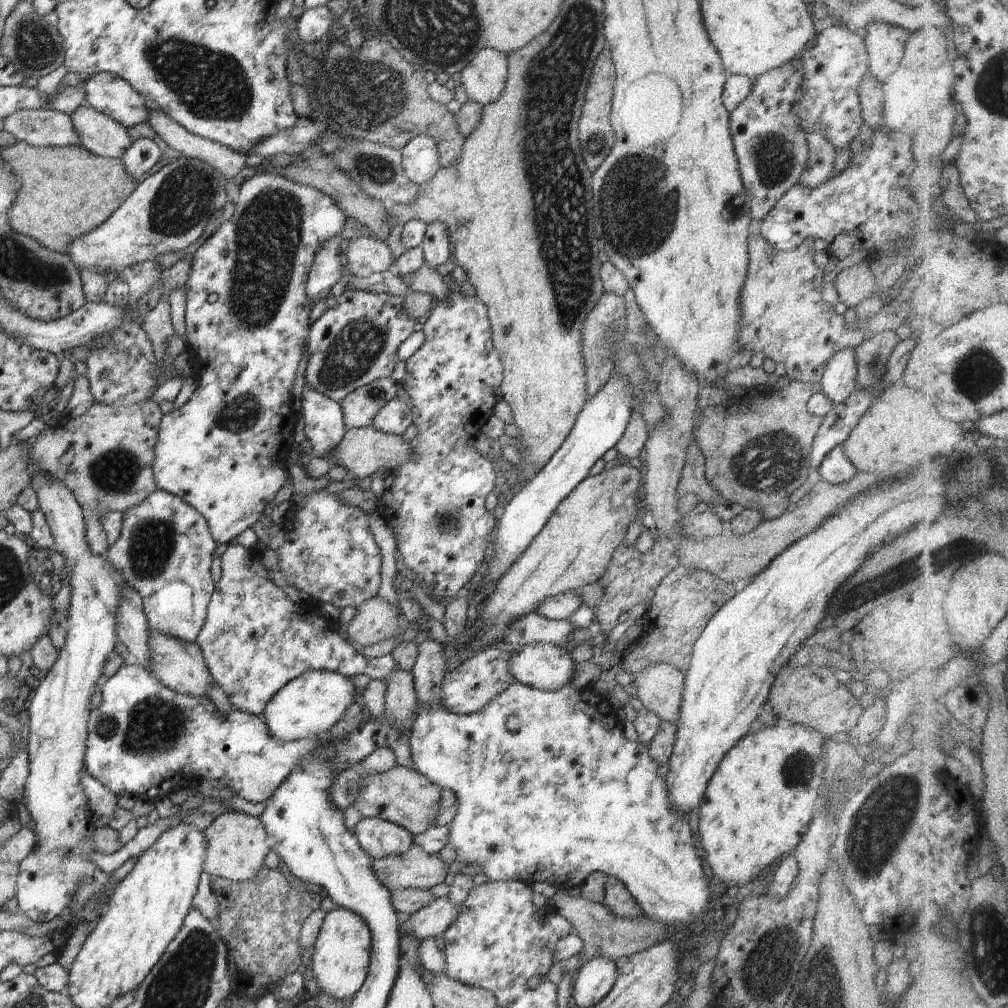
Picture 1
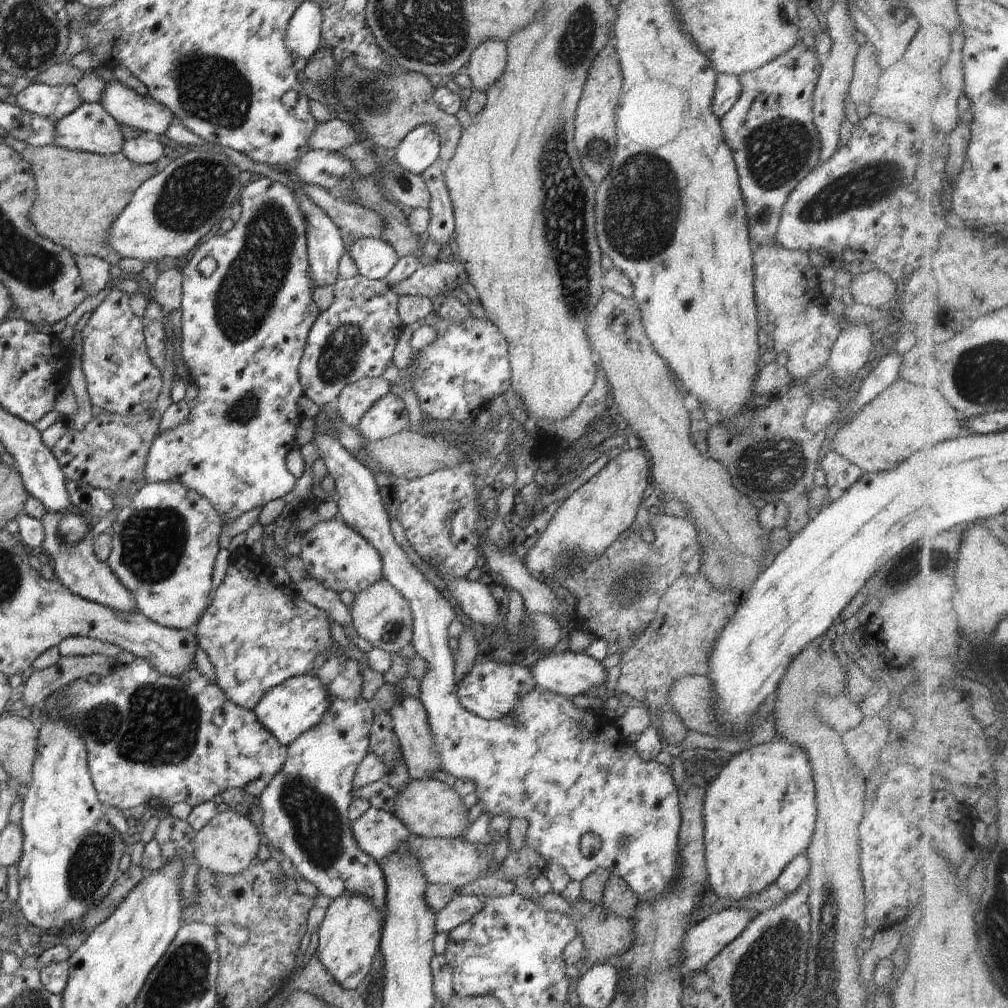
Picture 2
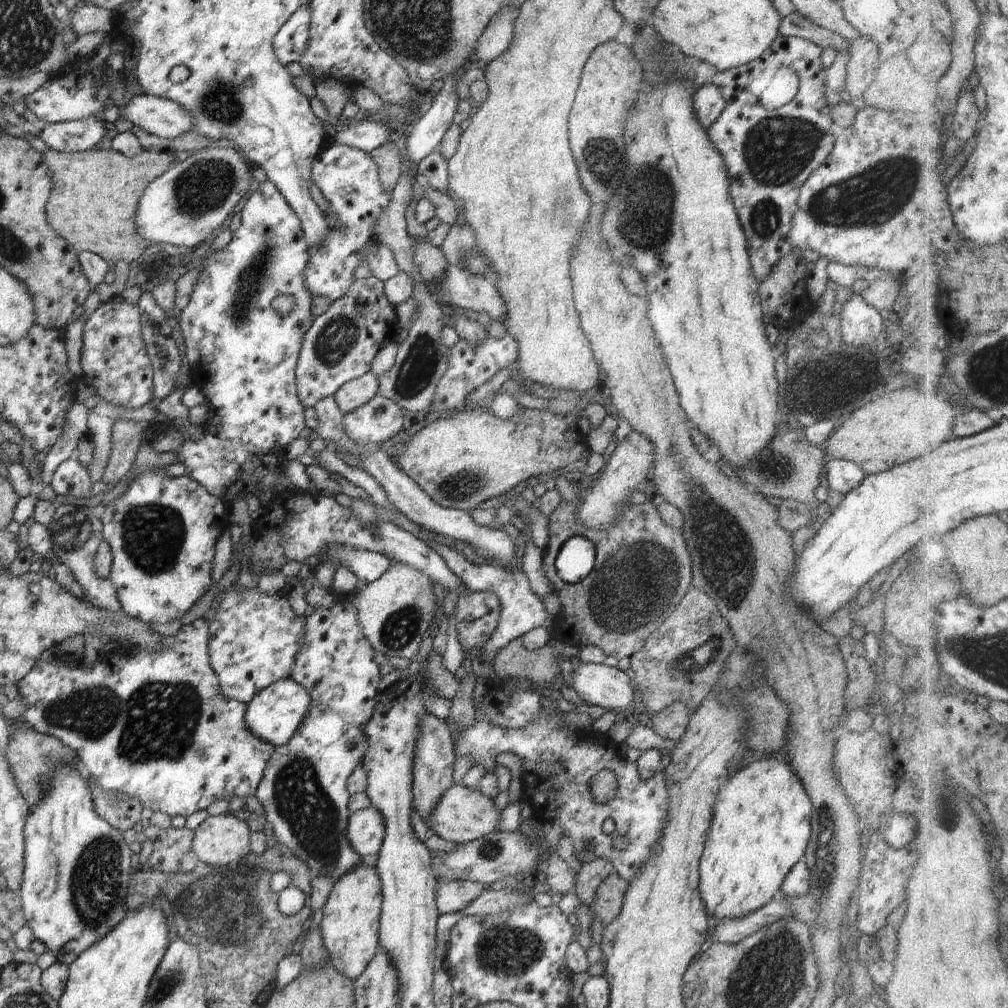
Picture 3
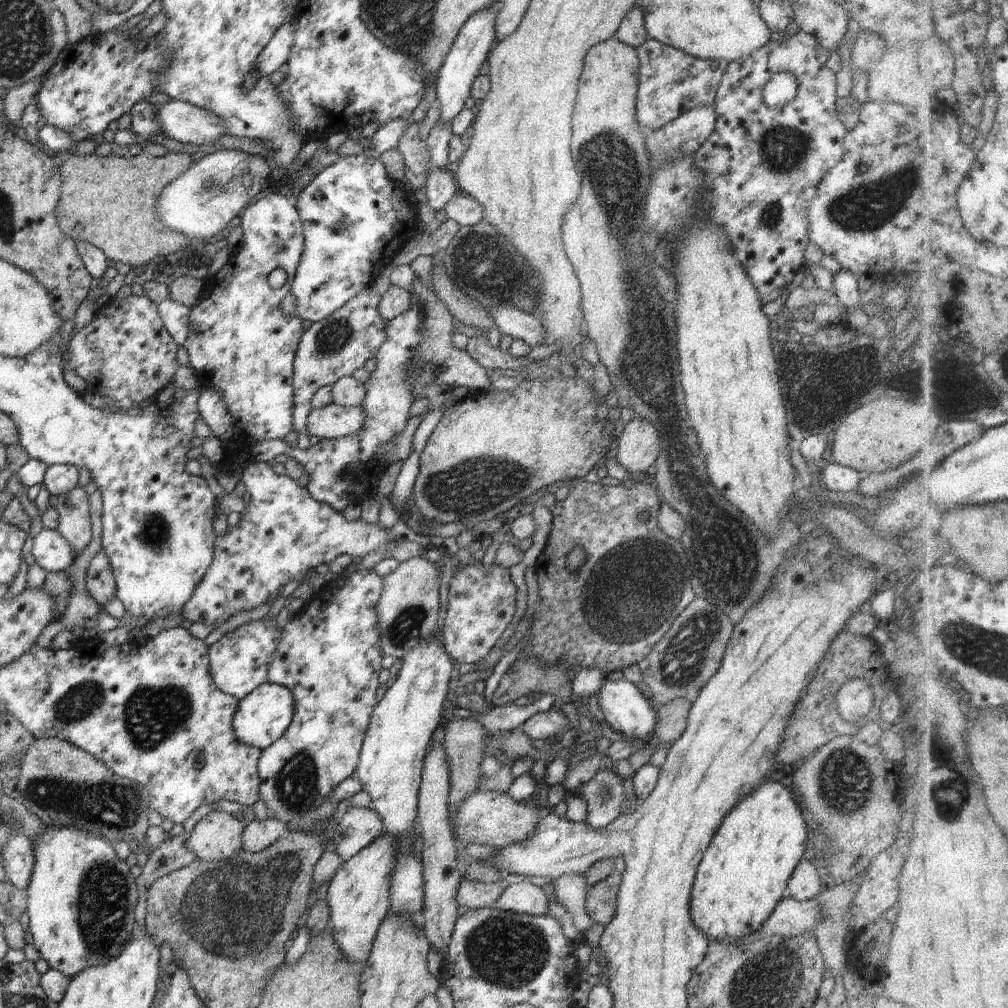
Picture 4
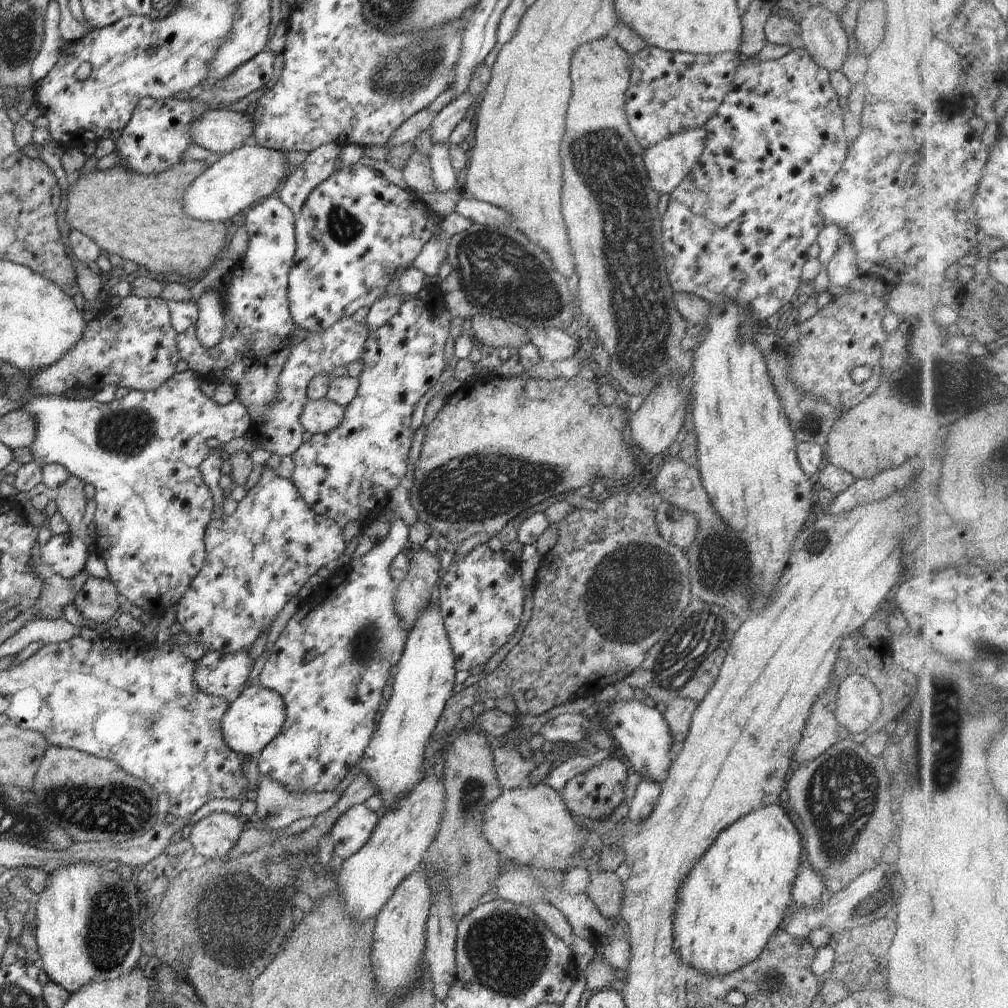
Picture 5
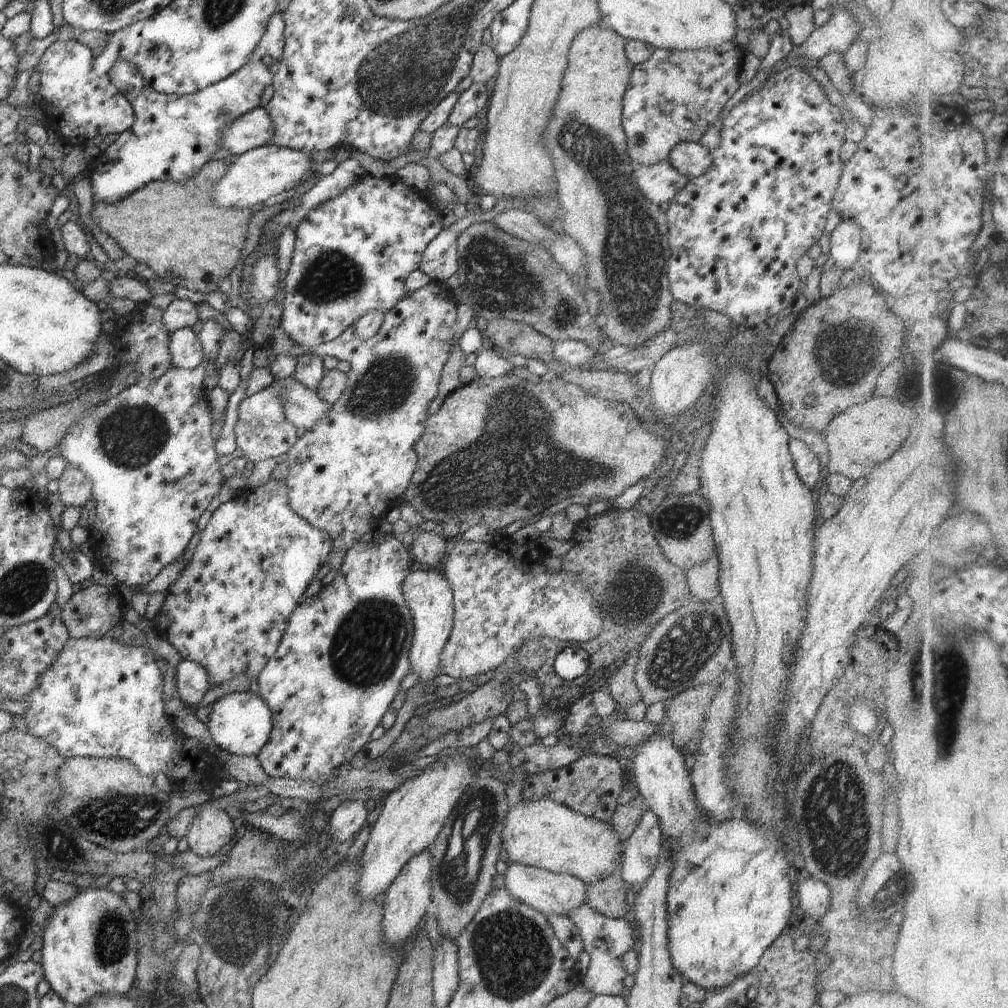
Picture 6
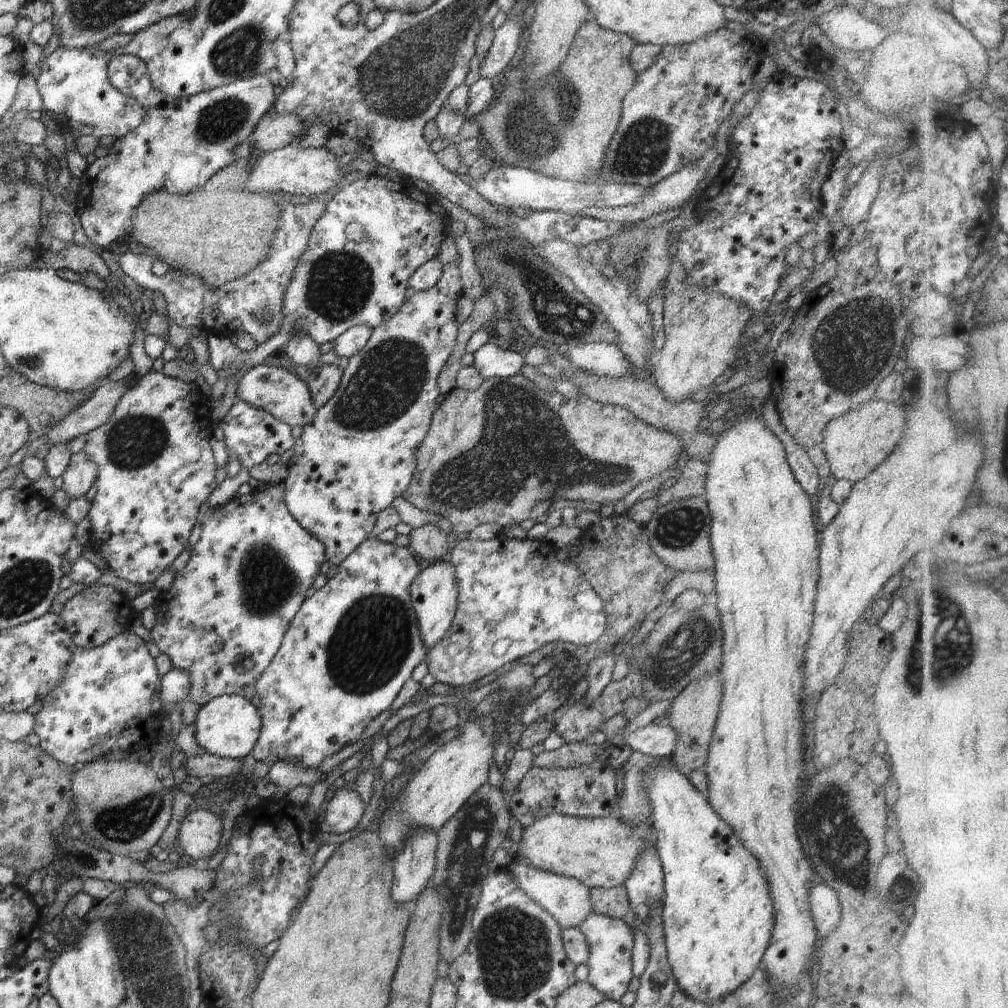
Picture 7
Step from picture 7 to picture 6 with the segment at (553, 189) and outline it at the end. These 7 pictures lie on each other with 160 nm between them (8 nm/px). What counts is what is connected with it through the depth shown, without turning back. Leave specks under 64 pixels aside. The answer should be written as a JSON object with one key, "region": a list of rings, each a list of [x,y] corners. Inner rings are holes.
{"region":[[[668,158],[655,165],[641,166],[632,173],[631,181],[644,198],[660,206],[662,202],[670,202],[686,186],[687,178],[672,168]]]}

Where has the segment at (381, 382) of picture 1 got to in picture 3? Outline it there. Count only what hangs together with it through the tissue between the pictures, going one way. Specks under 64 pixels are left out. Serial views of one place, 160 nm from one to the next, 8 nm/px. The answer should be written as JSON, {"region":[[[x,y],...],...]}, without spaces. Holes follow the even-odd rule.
{"region":[[[366,373],[361,377],[345,382],[334,394],[333,398],[343,413],[350,412],[377,395],[379,382],[377,375]]]}

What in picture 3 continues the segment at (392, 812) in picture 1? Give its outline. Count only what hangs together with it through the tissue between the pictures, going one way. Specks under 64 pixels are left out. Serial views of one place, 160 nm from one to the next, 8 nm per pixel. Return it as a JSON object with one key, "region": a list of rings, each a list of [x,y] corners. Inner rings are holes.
{"region":[[[452,785],[444,795],[441,796],[437,808],[429,817],[429,834],[436,834],[444,840],[465,845],[469,842],[486,837],[487,834],[495,833],[499,830],[501,820],[501,810],[496,806],[493,798],[468,788],[464,785]]]}

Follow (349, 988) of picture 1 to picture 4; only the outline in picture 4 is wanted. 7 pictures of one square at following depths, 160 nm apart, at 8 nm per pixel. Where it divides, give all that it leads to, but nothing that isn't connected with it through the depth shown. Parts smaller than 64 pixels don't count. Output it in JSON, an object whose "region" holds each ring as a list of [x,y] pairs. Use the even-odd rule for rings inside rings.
{"region":[[[384,832],[359,854],[344,861],[330,882],[325,900],[330,912],[331,933],[348,962],[366,962],[376,934],[389,914],[390,878],[396,866],[396,838]]]}

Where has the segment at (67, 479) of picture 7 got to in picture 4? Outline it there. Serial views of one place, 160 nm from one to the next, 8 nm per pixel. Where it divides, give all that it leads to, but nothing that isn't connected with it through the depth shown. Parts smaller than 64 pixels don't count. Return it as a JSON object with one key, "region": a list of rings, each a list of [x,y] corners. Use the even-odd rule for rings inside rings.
{"region":[[[76,488],[68,493],[60,494],[59,498],[52,498],[52,506],[59,513],[59,533],[66,537],[75,555],[80,554],[89,542],[89,497],[85,490]]]}

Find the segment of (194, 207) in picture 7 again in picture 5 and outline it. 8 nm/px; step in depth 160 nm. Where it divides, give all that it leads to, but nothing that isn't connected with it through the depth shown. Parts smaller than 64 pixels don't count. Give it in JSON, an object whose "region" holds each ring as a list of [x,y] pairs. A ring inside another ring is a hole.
{"region":[[[180,161],[163,173],[141,175],[116,165],[111,169],[96,170],[83,173],[81,177],[69,187],[68,210],[66,222],[71,230],[79,230],[91,238],[103,250],[104,254],[117,254],[123,259],[132,260],[138,266],[150,272],[165,274],[166,276],[188,274],[192,266],[192,280],[198,274],[209,270],[222,252],[226,235],[230,230],[227,221],[208,222],[188,216],[183,209],[183,196],[191,184],[209,167],[206,161]]]}

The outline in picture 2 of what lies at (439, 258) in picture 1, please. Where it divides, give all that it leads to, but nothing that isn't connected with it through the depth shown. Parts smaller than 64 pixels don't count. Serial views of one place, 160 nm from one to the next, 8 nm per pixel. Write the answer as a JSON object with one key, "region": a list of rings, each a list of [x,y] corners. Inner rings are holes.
{"region":[[[433,162],[420,175],[431,196],[428,210],[431,219],[427,228],[428,236],[440,246],[448,243],[456,229],[455,214],[452,201],[440,167]]]}

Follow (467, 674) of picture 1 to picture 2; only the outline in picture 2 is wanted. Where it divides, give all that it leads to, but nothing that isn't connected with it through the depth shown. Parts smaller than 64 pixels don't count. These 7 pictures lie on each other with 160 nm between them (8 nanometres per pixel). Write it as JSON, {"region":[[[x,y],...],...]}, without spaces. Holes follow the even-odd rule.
{"region":[[[487,661],[475,664],[469,674],[456,686],[460,704],[483,719],[501,719],[511,713],[519,700],[530,691],[538,688],[537,682],[528,667],[504,665]]]}

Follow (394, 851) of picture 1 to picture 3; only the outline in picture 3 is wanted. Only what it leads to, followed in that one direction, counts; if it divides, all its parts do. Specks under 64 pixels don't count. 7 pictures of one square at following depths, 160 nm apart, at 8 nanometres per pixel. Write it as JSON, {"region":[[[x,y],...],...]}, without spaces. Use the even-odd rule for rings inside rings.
{"region":[[[372,805],[349,816],[346,836],[354,852],[362,858],[372,859],[379,853],[384,833],[383,816]]]}

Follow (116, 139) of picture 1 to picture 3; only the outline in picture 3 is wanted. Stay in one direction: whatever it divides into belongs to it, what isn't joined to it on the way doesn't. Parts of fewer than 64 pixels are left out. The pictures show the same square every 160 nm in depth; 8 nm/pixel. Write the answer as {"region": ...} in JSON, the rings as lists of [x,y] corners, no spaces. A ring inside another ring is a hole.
{"region":[[[90,117],[79,121],[45,123],[39,138],[56,152],[75,153],[94,148],[107,132],[103,118]]]}

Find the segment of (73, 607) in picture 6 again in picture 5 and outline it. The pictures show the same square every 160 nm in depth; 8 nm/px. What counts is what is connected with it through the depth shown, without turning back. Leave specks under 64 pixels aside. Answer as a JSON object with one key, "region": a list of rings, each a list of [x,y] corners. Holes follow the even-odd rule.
{"region":[[[90,576],[74,599],[74,606],[92,624],[115,622],[122,601],[110,580]]]}

